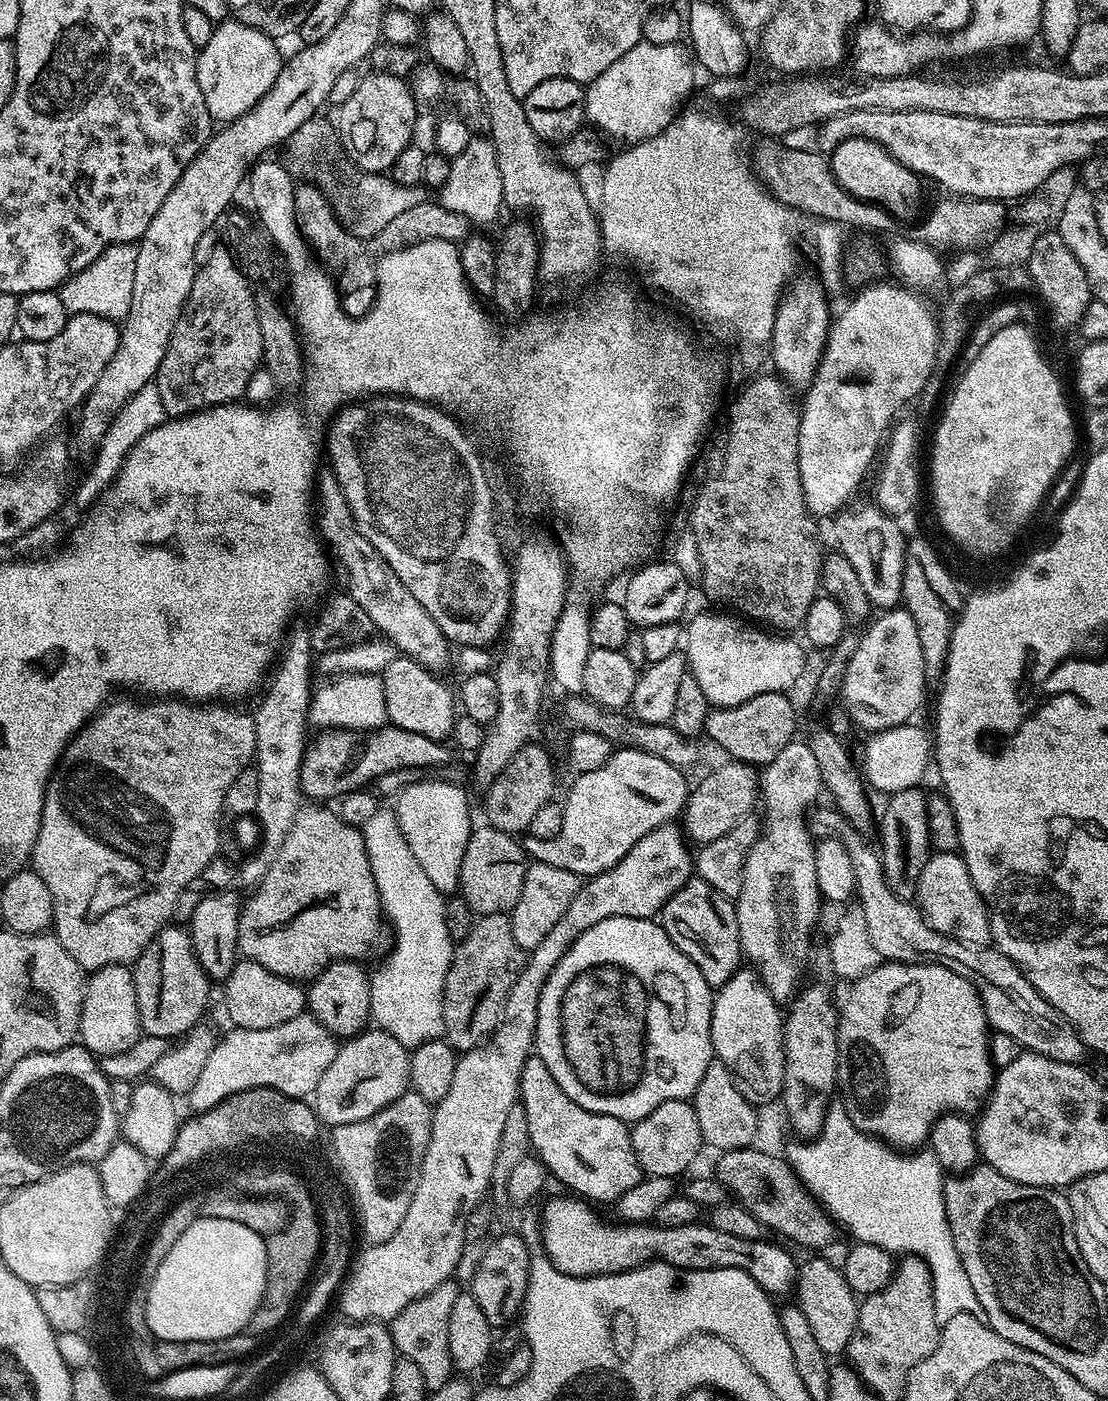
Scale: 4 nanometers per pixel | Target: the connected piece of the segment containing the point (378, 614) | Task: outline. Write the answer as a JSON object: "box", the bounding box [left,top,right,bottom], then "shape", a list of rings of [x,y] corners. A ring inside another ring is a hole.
{"box":[314,470,449,673],"shape":[[[331,470],[319,473],[314,496],[318,501],[319,531],[330,552],[332,547],[331,555],[336,555],[344,567],[344,580],[348,583],[347,594],[366,610],[375,631],[392,644],[397,653],[416,660],[423,668],[429,668],[432,672],[443,673],[443,668],[448,664],[449,640],[442,634],[438,622],[434,622],[434,618],[430,618],[430,614],[422,610],[422,602],[418,602],[418,598],[414,598],[414,594],[410,594],[406,586],[402,586],[398,574],[390,570],[390,566],[377,554],[368,537],[357,528],[340,483]]]}

